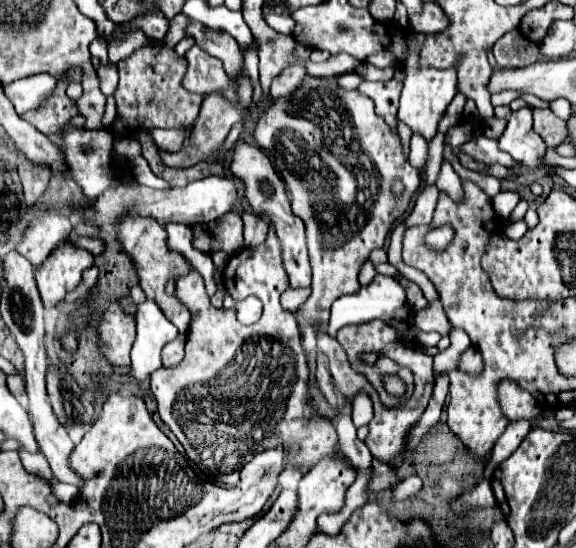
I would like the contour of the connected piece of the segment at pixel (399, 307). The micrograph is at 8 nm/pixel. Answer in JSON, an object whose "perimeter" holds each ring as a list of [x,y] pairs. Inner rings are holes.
{"perimeter":[[[375,276],[373,282],[369,286],[363,286],[357,294],[349,294],[349,296],[341,296],[339,300],[333,302],[330,309],[329,326],[327,326],[327,334],[335,336],[335,332],[343,326],[351,326],[351,324],[361,324],[361,322],[369,322],[373,318],[381,318],[387,324],[395,326],[403,336],[409,336],[413,342],[421,344],[421,346],[435,346],[441,340],[439,332],[419,332],[417,328],[413,328],[413,318],[399,318],[399,312],[407,312],[407,300],[405,300],[405,290],[401,288],[401,284],[391,278],[391,276]]]}

